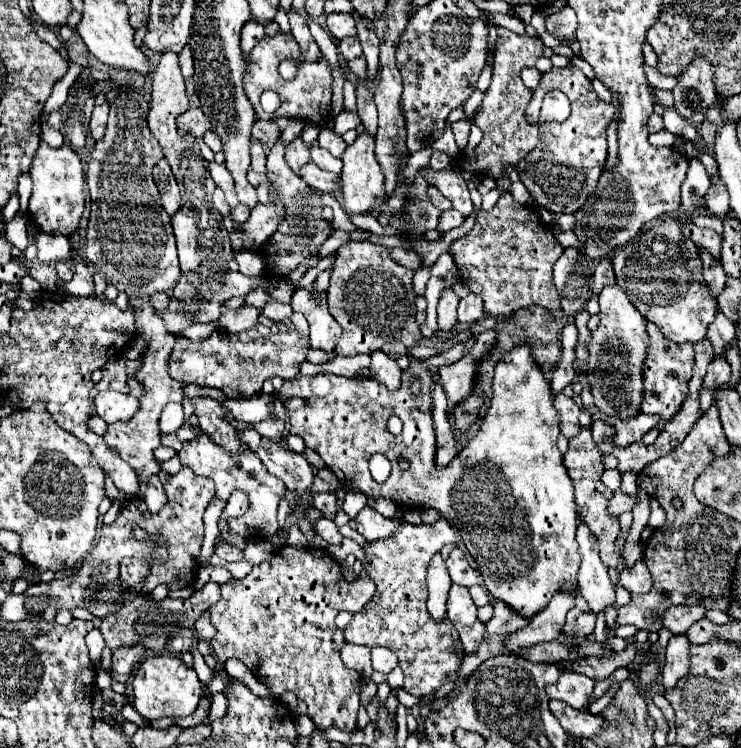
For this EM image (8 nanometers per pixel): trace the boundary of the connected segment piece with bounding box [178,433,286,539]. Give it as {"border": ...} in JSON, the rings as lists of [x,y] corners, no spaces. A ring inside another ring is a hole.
{"border":[[[200,433],[198,437],[190,439],[184,443],[184,447],[178,453],[182,465],[190,467],[196,475],[210,477],[216,483],[216,497],[222,501],[228,501],[228,497],[234,491],[244,491],[250,499],[250,509],[244,517],[232,517],[228,519],[230,531],[238,533],[242,537],[254,537],[254,539],[264,539],[266,535],[272,535],[278,531],[278,503],[286,493],[284,483],[270,475],[266,467],[256,459],[254,451],[238,451],[238,453],[228,453],[220,445],[216,445],[206,433]]]}

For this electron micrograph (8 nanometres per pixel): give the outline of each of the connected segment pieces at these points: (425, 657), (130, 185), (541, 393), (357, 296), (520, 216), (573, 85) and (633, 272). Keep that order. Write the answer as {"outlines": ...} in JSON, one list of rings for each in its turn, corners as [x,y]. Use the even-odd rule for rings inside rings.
{"outlines":[[[[444,517],[434,525],[404,523],[396,535],[372,545],[366,543],[364,551],[372,563],[368,575],[376,583],[376,593],[362,611],[352,615],[352,621],[344,629],[348,643],[394,649],[400,657],[400,669],[404,671],[404,689],[416,697],[440,689],[448,675],[460,667],[460,657],[452,651],[452,623],[436,623],[426,609],[428,563],[448,543],[458,543],[458,539],[455,528]]],[[[130,85],[112,87],[106,93],[106,101],[110,103],[106,135],[94,145],[86,173],[92,209],[84,257],[102,271],[110,285],[128,295],[128,301],[134,307],[136,339],[148,341],[148,349],[140,355],[142,365],[136,371],[136,381],[142,385],[140,408],[130,421],[108,425],[108,433],[104,435],[106,443],[114,447],[128,465],[132,465],[138,475],[138,483],[148,485],[150,477],[162,469],[162,463],[154,457],[154,449],[162,445],[158,427],[162,409],[170,401],[184,399],[184,383],[172,379],[168,373],[168,359],[176,343],[176,335],[166,329],[166,323],[154,309],[150,297],[160,291],[170,291],[180,279],[182,271],[178,265],[178,255],[172,249],[176,247],[176,241],[172,235],[170,217],[156,199],[156,185],[152,179],[152,169],[164,157],[164,153],[148,129],[148,101]]],[[[528,343],[516,345],[496,365],[490,409],[486,417],[482,419],[478,433],[460,451],[454,463],[446,467],[438,467],[434,463],[436,435],[434,435],[434,421],[432,421],[432,385],[434,385],[432,371],[426,369],[424,361],[412,359],[410,367],[402,371],[400,389],[394,393],[390,393],[382,383],[370,377],[340,377],[340,375],[320,373],[314,377],[302,375],[292,381],[284,381],[278,394],[256,393],[248,399],[226,401],[226,407],[238,421],[258,423],[262,421],[262,404],[268,405],[269,409],[277,401],[285,405],[294,397],[308,399],[306,407],[298,411],[288,411],[288,433],[302,437],[306,447],[310,447],[324,459],[326,467],[338,477],[344,489],[360,491],[368,499],[374,499],[374,501],[376,499],[394,501],[402,511],[406,509],[422,511],[430,507],[440,511],[444,517],[450,519],[450,523],[454,523],[454,527],[462,535],[462,541],[466,549],[470,551],[470,555],[474,557],[476,567],[482,573],[490,595],[496,599],[502,599],[520,615],[532,617],[550,603],[556,591],[560,591],[562,587],[572,587],[576,583],[578,565],[580,565],[578,543],[574,539],[576,523],[578,523],[576,503],[574,503],[572,481],[568,479],[568,473],[564,471],[562,455],[556,445],[558,435],[560,435],[560,429],[558,429],[560,413],[554,407],[552,387],[546,381],[540,365],[536,365],[532,357],[532,347]],[[412,377],[422,379],[420,397],[412,397],[408,391]],[[392,415],[404,421],[404,429],[400,435],[392,435],[386,427],[388,417]],[[374,453],[386,455],[392,463],[390,479],[386,479],[384,483],[376,483],[368,471],[368,461]],[[398,457],[406,457],[410,461],[412,465],[410,471],[400,471],[396,463]]],[[[364,239],[348,241],[336,251],[336,263],[328,287],[328,307],[344,333],[336,345],[338,355],[372,353],[388,341],[402,341],[408,349],[424,337],[416,323],[416,293],[412,289],[412,269],[394,263],[386,249]]],[[[502,193],[496,207],[490,213],[480,211],[476,215],[474,229],[466,237],[456,239],[450,247],[450,253],[460,269],[460,277],[464,279],[464,283],[470,287],[472,293],[480,295],[486,301],[486,315],[500,317],[528,305],[540,305],[548,311],[560,307],[556,285],[552,281],[552,267],[562,255],[562,247],[556,243],[552,229],[542,219],[538,219],[538,215],[532,209],[524,207],[522,203],[516,205],[510,193]]],[[[562,67],[562,69],[550,69],[548,73],[542,73],[540,85],[532,97],[532,103],[528,105],[528,121],[538,123],[540,135],[544,141],[528,153],[520,163],[518,163],[518,173],[526,189],[530,191],[532,199],[552,211],[552,213],[574,213],[578,211],[586,199],[594,193],[598,179],[604,171],[606,165],[606,129],[614,121],[616,107],[612,103],[604,103],[598,99],[592,81],[580,71],[572,67]],[[560,89],[566,93],[572,105],[572,119],[568,117],[564,123],[538,123],[542,99],[548,91]]],[[[662,217],[654,221],[636,239],[616,247],[612,265],[616,283],[648,321],[656,323],[674,343],[696,343],[706,337],[706,329],[718,311],[718,303],[702,277],[698,247],[682,235],[682,225],[684,221],[680,217]]]]}

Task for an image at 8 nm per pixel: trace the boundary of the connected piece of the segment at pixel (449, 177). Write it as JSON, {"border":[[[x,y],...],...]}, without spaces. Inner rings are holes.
{"border":[[[444,169],[440,173],[432,171],[428,175],[428,183],[436,185],[444,193],[444,197],[452,201],[454,209],[460,211],[464,217],[468,217],[474,211],[466,181],[464,181],[464,177],[458,171],[452,171],[452,169]]]}

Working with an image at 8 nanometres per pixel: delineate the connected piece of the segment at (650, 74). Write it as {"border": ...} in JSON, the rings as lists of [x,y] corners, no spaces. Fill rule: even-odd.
{"border":[[[646,66],[646,77],[653,89],[664,89],[671,91],[677,84],[677,77],[668,77],[660,74],[657,68]]]}

